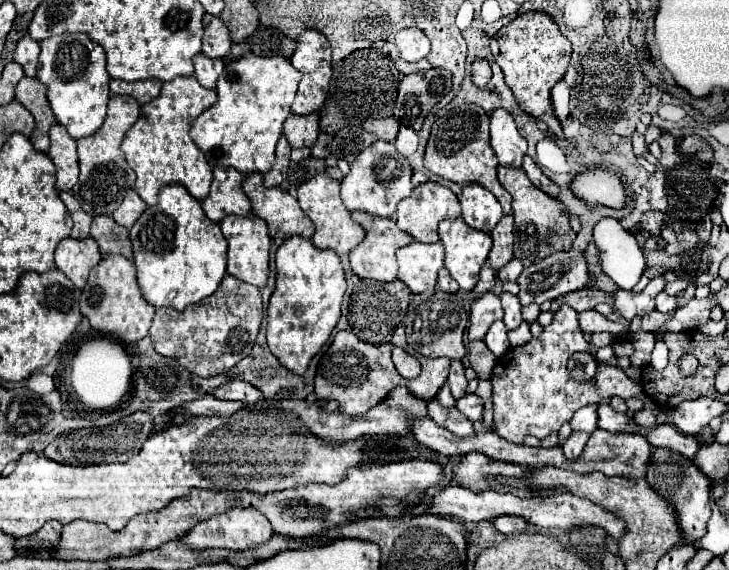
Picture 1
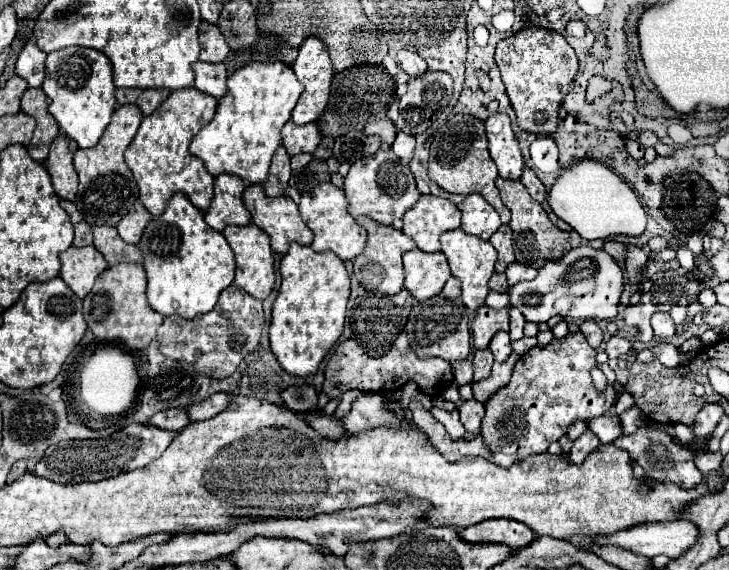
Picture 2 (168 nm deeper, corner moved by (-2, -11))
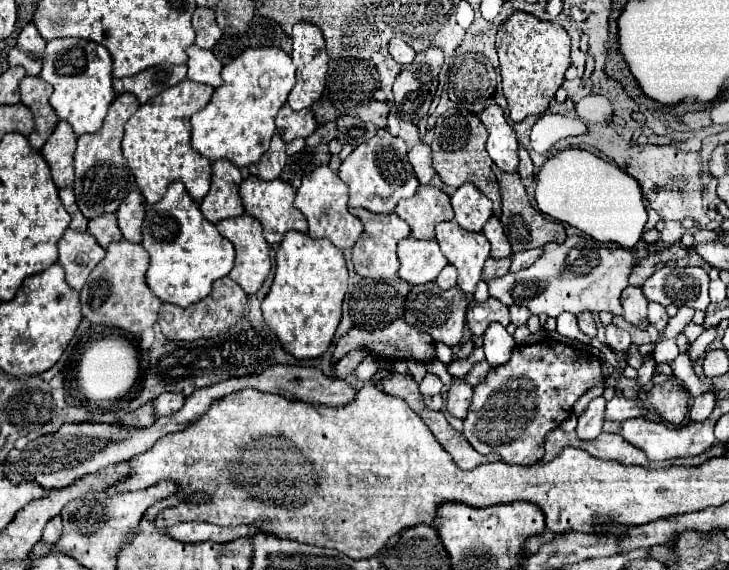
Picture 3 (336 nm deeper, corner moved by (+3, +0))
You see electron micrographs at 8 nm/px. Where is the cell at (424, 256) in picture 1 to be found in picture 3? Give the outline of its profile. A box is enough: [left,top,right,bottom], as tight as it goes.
[398,235,448,285]

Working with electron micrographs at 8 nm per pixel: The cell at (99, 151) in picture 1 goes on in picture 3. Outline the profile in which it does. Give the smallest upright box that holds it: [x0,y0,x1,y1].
[74,93,140,219]

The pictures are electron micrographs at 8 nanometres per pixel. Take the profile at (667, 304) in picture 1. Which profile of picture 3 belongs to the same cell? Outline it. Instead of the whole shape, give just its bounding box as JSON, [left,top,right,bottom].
[648,303,668,331]

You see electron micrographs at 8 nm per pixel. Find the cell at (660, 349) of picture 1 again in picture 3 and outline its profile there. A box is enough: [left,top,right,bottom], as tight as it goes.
[654,339,678,363]

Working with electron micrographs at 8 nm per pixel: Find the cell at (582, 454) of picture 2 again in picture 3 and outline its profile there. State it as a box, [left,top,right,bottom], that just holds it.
[576,397,606,439]

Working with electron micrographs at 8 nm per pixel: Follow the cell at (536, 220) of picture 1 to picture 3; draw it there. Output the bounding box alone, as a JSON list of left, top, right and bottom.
[494,169,566,253]

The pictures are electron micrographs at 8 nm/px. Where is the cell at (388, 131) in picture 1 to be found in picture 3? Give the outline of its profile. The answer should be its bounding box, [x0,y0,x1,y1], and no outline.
[358,99,388,129]

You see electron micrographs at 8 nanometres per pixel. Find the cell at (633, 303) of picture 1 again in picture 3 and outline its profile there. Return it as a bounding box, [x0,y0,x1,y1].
[644,267,708,311]

